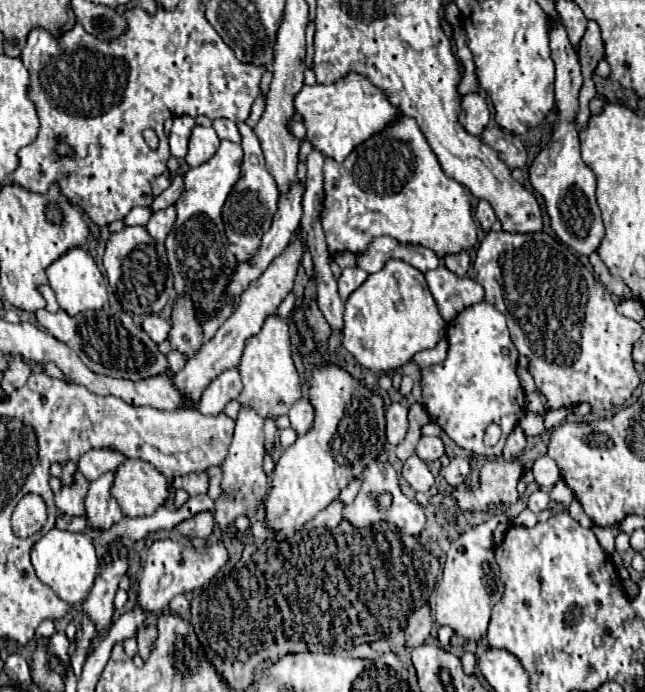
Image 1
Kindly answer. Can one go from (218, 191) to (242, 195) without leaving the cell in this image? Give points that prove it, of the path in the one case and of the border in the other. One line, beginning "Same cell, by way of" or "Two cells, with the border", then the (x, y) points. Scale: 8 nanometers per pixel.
Two cells, with the border (239, 262), (234, 252), (229, 250), (222, 213), (226, 199), (230, 196), (238, 179), (241, 177), (241, 166), (244, 156), (241, 144)

